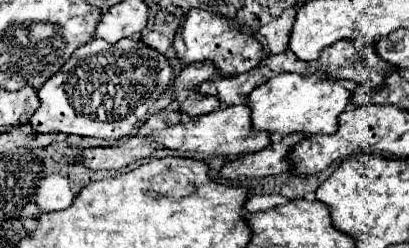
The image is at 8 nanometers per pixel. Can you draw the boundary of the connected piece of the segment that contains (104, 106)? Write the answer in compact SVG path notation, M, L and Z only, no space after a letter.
M139 36L115 44L93 38L39 88L41 108L37 108L29 124L39 134L63 132L121 140L137 134L147 112L173 84L173 78L175 72L169 60L159 50L143 44Z

